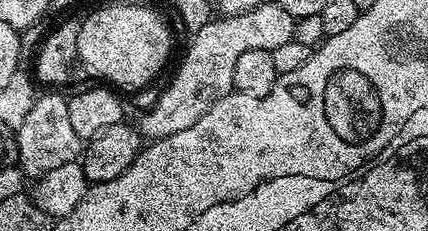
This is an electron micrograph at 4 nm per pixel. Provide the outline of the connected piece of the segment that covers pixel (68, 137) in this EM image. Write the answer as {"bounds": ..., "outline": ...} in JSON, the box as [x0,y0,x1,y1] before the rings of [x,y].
{"bounds":[16,91,83,179],"outline":[[[45,91],[36,96],[29,114],[16,130],[18,164],[28,178],[40,179],[49,171],[62,167],[65,163],[78,160],[82,154],[83,139],[77,135],[70,124],[67,97],[57,93],[60,92]]]}

